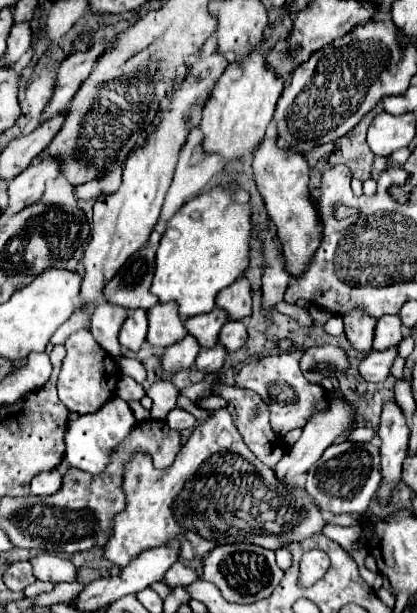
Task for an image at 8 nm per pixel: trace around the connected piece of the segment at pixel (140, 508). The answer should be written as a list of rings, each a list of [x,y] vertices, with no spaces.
[[[217,409],[209,419],[195,425],[191,437],[181,447],[175,463],[169,469],[155,469],[147,453],[133,455],[123,469],[123,493],[127,507],[113,519],[113,533],[103,545],[103,559],[119,567],[125,567],[143,549],[163,545],[169,539],[181,541],[183,559],[195,559],[203,557],[219,545],[239,543],[239,539],[247,539],[247,543],[257,543],[275,551],[279,547],[287,547],[289,543],[321,533],[325,527],[319,507],[305,489],[279,483],[275,471],[251,455],[247,445],[241,441],[241,435],[235,431],[227,409]]]

